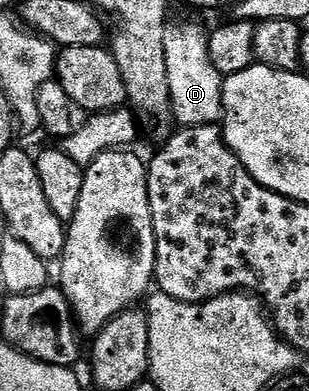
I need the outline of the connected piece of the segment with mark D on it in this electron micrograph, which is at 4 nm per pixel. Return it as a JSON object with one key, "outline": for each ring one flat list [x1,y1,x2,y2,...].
{"outline":[[183,22,180,26,168,25,165,32,165,68,169,72,169,96,171,97,171,113,180,127,214,126,223,120,223,79,224,75,213,68,209,60,207,34,199,26,191,22]]}

